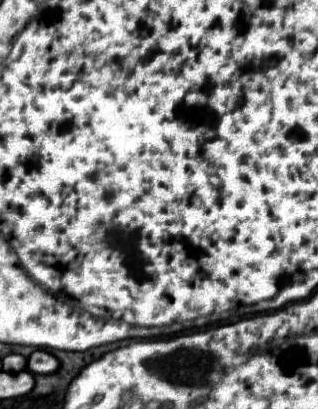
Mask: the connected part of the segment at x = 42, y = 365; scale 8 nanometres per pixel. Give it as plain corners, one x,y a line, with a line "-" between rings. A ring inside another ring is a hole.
37,350
29,356
29,362
27,362
27,368
35,374
51,374
51,370
57,370
59,368
59,362
53,354
45,352
45,350

